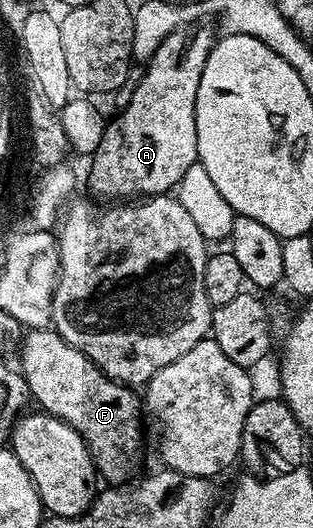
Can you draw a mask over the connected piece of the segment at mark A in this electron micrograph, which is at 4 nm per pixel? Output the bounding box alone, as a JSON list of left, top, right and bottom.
[89,23,215,203]

